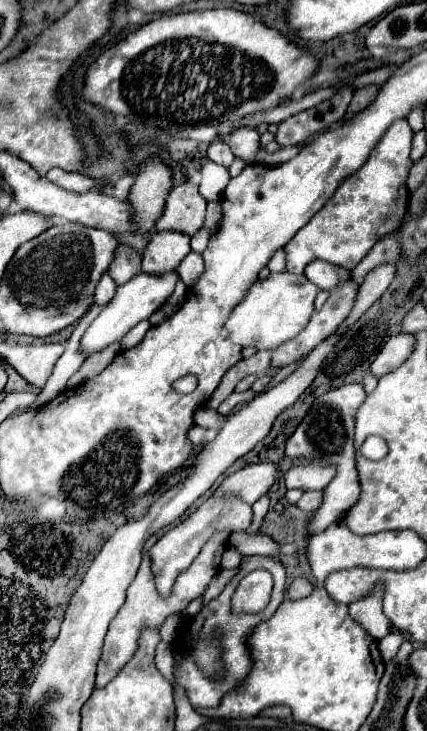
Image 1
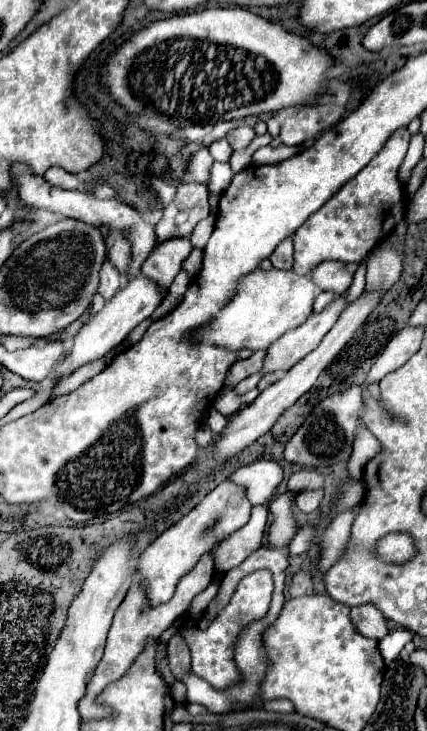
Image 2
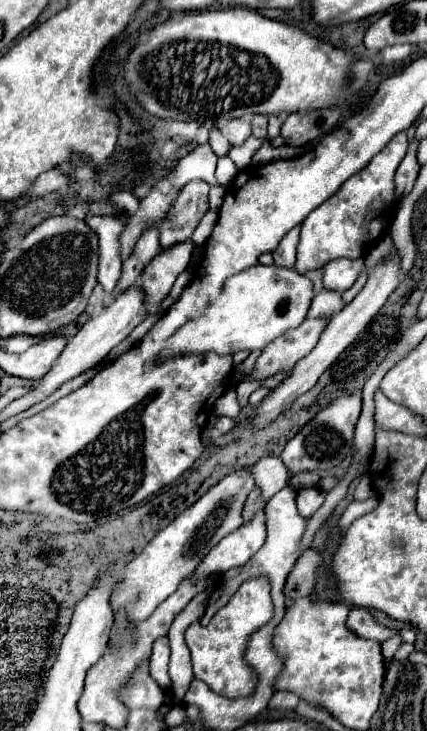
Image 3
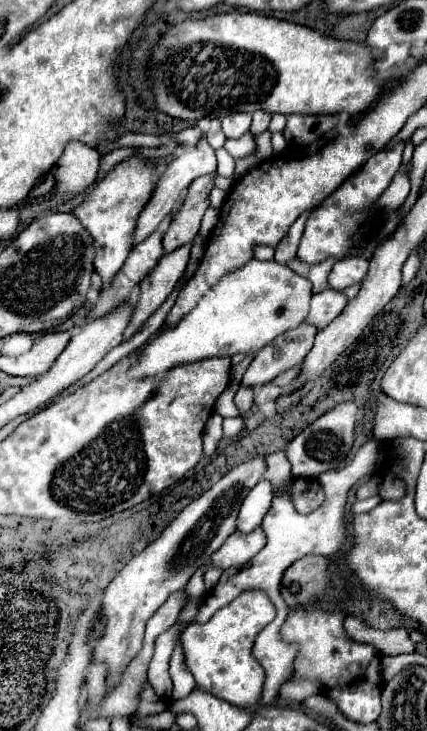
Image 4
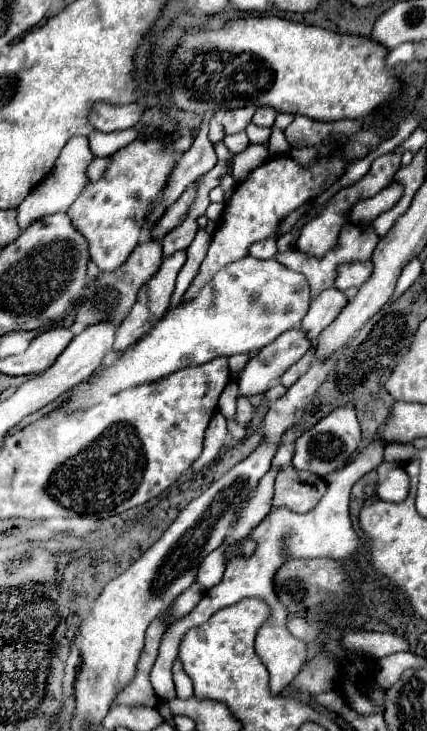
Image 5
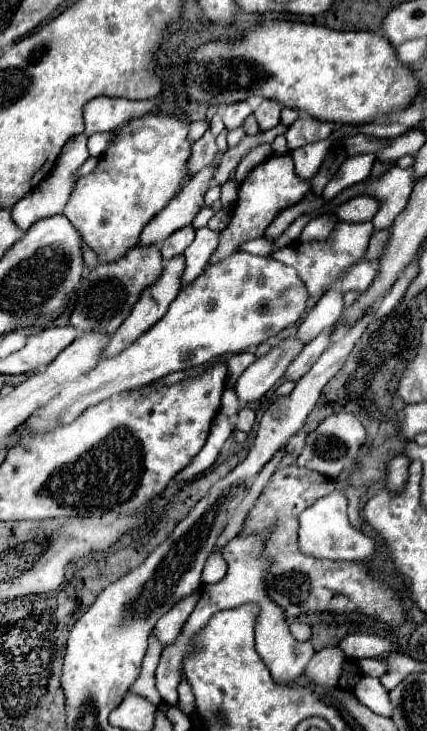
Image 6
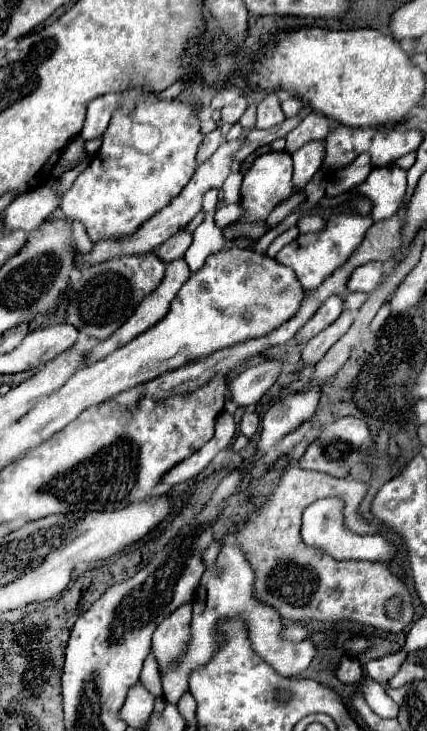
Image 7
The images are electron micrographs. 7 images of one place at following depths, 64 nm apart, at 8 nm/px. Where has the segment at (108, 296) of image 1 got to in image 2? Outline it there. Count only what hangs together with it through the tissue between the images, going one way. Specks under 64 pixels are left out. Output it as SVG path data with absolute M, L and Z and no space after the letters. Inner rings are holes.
M106 258L104 264L102 264L102 270L100 270L100 286L98 286L98 292L106 300L110 300L120 286L122 286L122 276L120 276L120 272L116 272L114 264L110 264L110 260Z

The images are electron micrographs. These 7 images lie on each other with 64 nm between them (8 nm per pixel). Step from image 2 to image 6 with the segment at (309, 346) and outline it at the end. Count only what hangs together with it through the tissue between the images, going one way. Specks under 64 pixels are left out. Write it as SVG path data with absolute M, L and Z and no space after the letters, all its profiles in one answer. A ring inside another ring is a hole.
M294 336L280 340L270 350L270 354L266 354L264 358L258 358L238 378L238 382L234 384L238 400L242 404L260 400L284 376L288 364L300 354L302 348L304 348L304 344Z

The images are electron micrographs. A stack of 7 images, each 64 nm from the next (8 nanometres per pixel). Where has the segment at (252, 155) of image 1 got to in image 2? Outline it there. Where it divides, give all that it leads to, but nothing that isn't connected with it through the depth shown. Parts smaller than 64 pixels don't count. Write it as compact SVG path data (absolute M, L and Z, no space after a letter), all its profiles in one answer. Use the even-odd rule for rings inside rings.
M238 126L238 128L234 128L234 130L230 130L228 134L226 134L226 140L228 140L228 144L234 148L234 150L242 150L242 148L246 148L248 144L250 144L250 140L254 138L256 134L254 134L254 130L250 128L250 126Z

